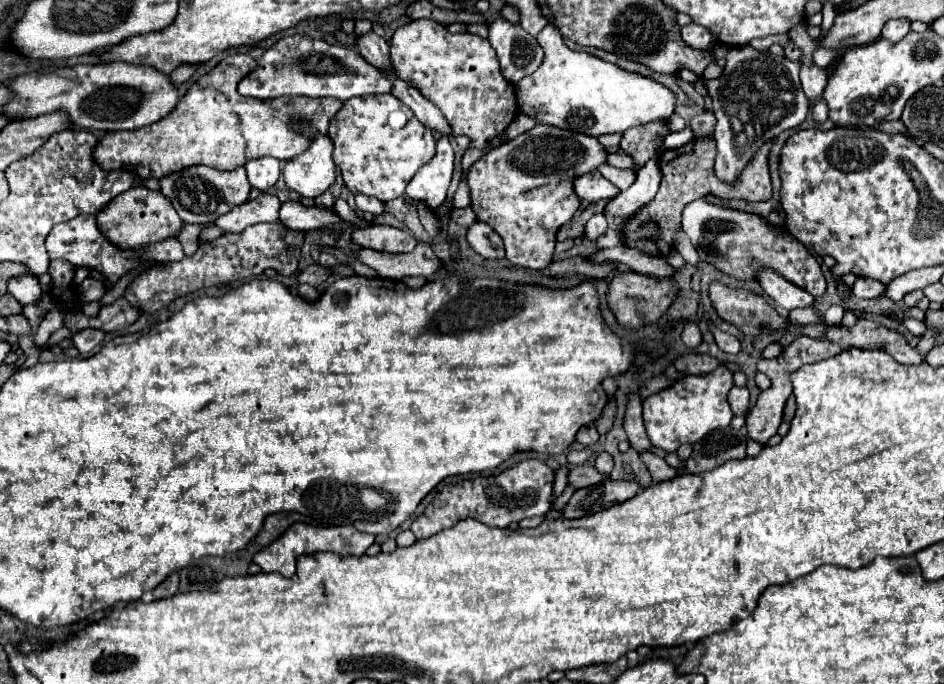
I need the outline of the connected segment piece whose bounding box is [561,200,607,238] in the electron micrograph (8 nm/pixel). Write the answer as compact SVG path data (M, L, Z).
M601 200L601 202L589 204L589 206L579 214L579 216L575 216L571 222L563 224L561 232L565 232L565 236L567 236L567 238L579 238L579 236L583 234L583 228L585 228L587 220L589 220L593 214L603 212L603 210L605 210L605 204L607 204L607 200Z

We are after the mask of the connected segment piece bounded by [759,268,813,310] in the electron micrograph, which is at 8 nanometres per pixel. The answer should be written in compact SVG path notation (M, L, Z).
M761 268L761 272L759 272L759 284L785 310L813 306L813 296L811 294L807 294L805 290L801 290L795 284L787 282L783 276L775 274L775 270Z

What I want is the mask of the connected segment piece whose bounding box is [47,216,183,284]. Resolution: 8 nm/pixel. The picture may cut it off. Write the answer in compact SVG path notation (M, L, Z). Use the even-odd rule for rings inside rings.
M77 216L75 220L57 224L51 234L47 236L47 252L49 258L61 258L71 262L73 266L91 266L95 270L99 270L101 274L105 274L113 284L129 270L137 268L143 262L155 260L155 262L175 262L183 258L183 248L177 242L177 238L169 238L157 244L151 244L143 250L119 250L115 246L111 246L99 232L97 224L95 224L95 216Z

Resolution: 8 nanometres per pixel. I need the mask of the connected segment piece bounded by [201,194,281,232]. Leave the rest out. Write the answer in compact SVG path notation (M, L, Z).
M261 194L255 200L247 200L247 204L241 204L239 208L233 208L227 212L227 216L219 216L219 220L213 220L211 224L201 224L201 228L217 226L223 232L243 232L247 226L261 224L261 222L277 222L279 220L279 198L271 194Z

